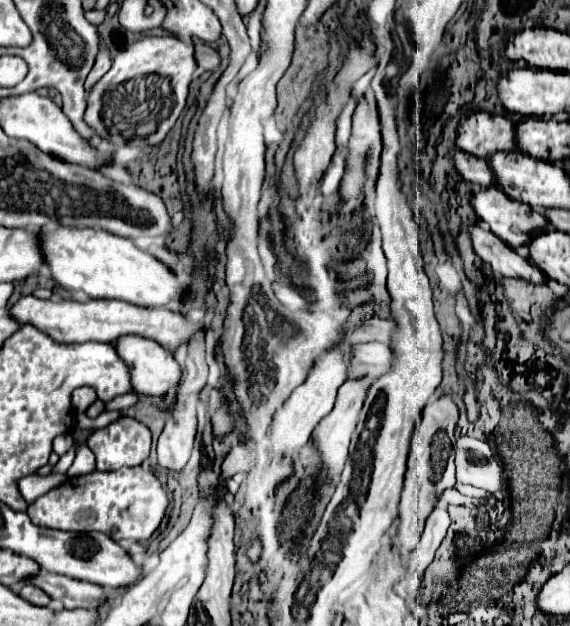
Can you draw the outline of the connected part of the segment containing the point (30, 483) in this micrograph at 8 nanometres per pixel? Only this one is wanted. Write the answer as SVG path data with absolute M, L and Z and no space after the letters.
M33 474L33 476L25 476L19 484L19 490L21 490L21 496L25 498L27 504L35 502L39 496L47 494L49 490L57 488L59 484L63 484L67 480L65 474L49 474L49 476L39 476L39 474Z

